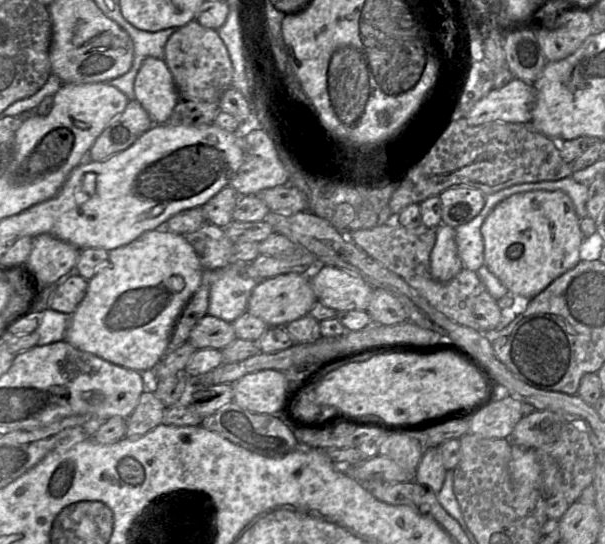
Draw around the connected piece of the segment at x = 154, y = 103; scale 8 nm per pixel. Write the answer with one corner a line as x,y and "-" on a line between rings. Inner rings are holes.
147,57
134,81
134,97
147,111
154,124
167,123
179,101
172,74
164,60

